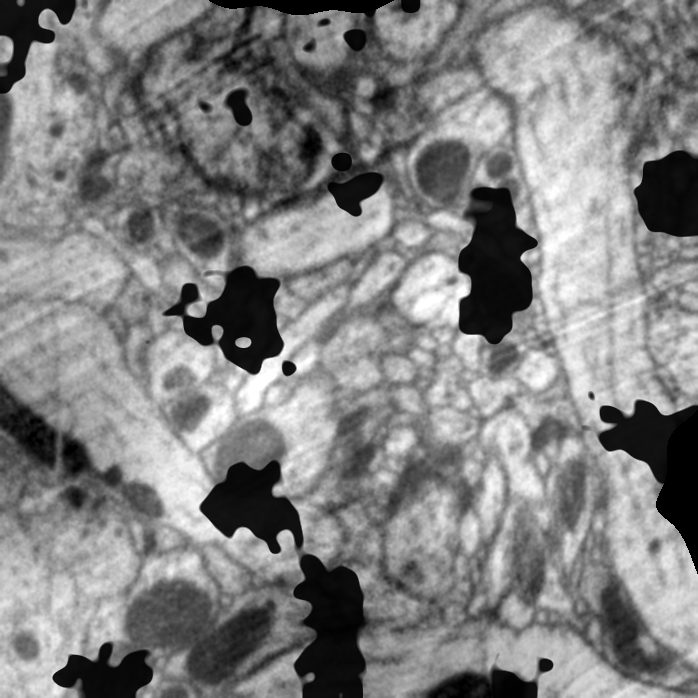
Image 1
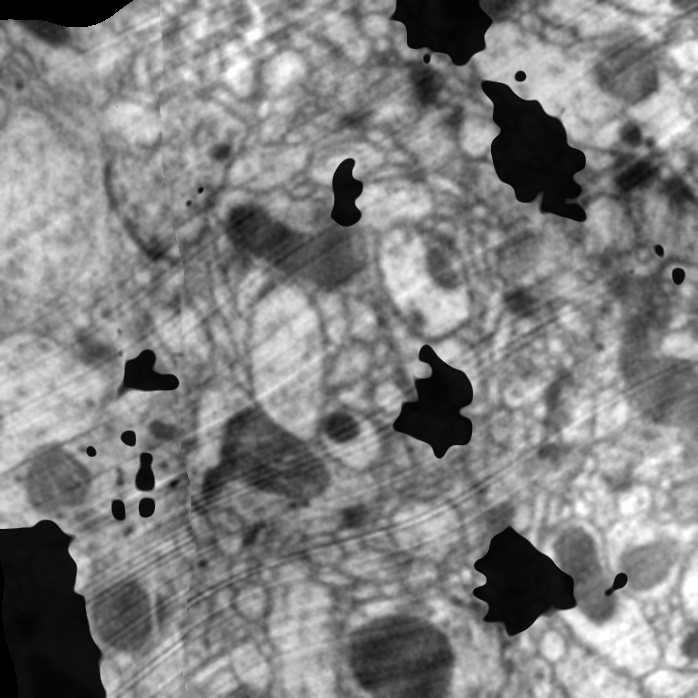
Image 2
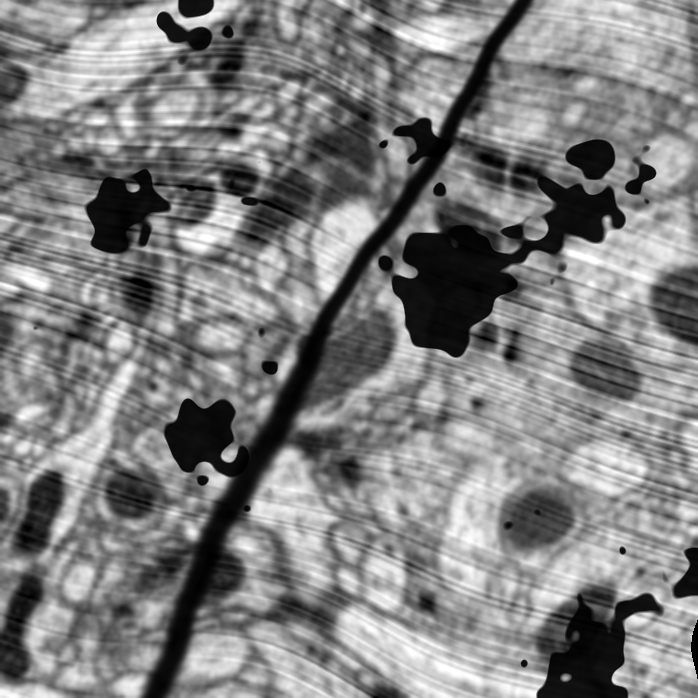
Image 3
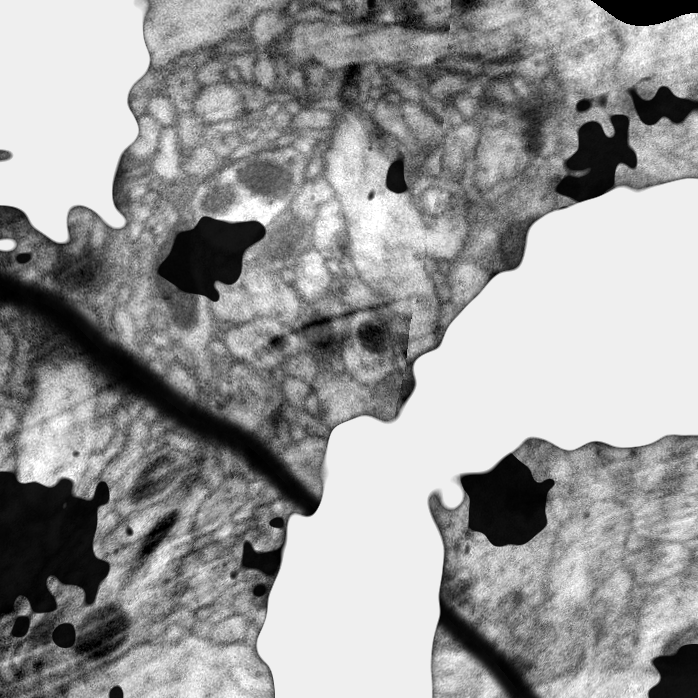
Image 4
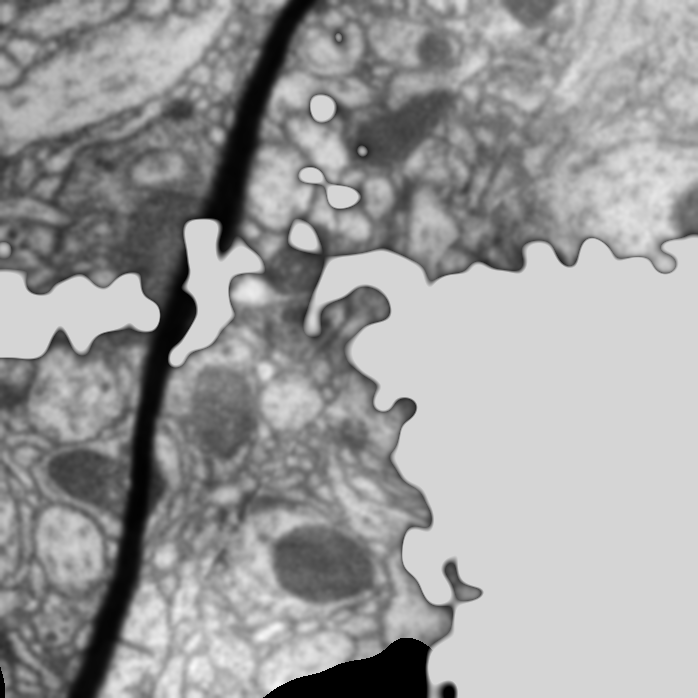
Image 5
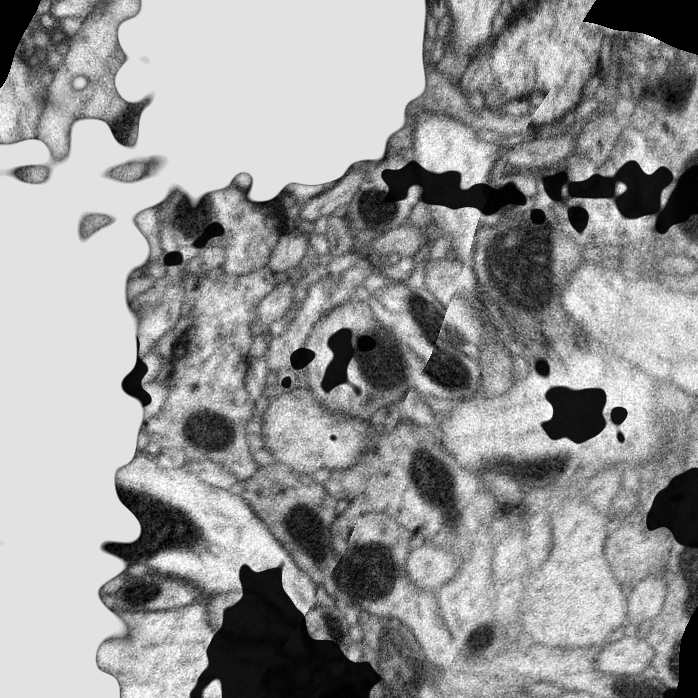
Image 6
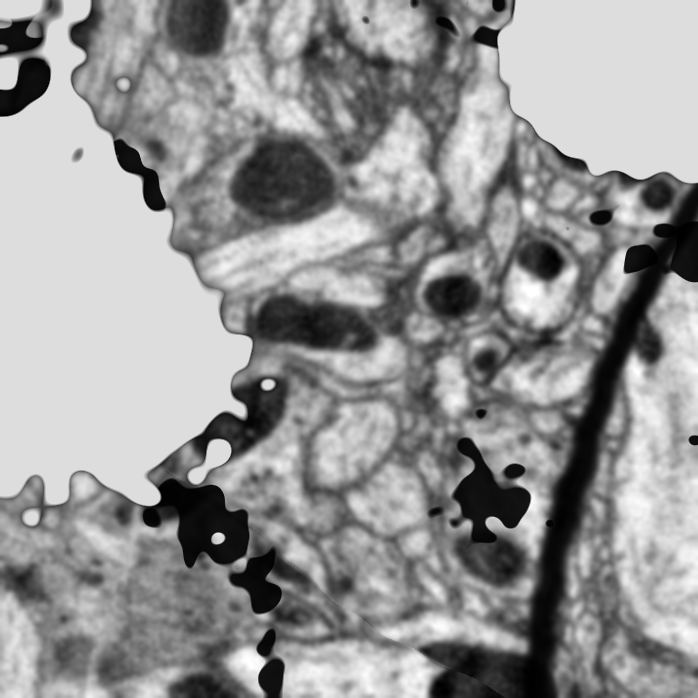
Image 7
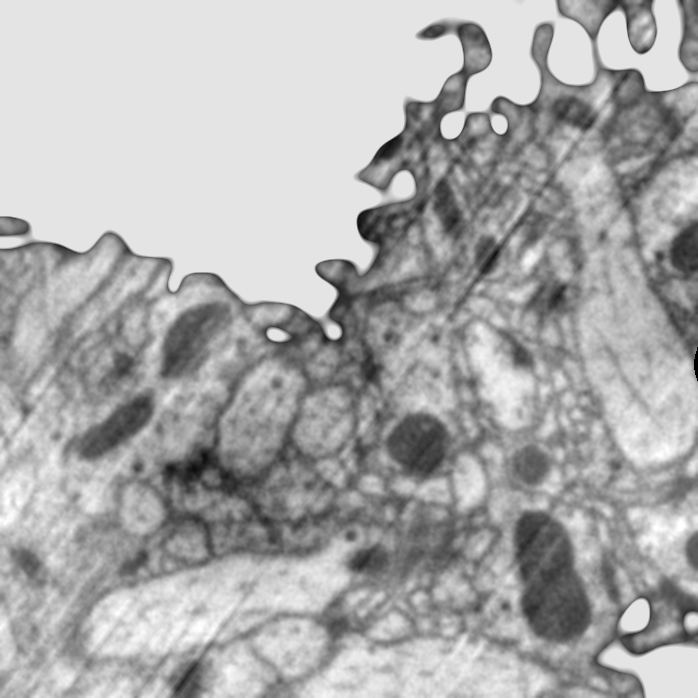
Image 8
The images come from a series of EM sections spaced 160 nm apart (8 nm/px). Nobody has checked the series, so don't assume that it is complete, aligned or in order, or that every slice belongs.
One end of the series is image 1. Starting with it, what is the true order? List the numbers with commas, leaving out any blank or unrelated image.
1, 6, 7, 8, 4, 3, 2, 5

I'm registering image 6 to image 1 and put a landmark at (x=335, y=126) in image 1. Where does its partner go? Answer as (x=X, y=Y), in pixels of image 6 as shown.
(x=457, y=20)

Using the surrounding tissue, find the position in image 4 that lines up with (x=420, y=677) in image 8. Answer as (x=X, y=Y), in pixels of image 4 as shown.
(x=217, y=670)

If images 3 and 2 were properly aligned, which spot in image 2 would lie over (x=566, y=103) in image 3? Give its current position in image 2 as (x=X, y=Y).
(x=68, y=238)

